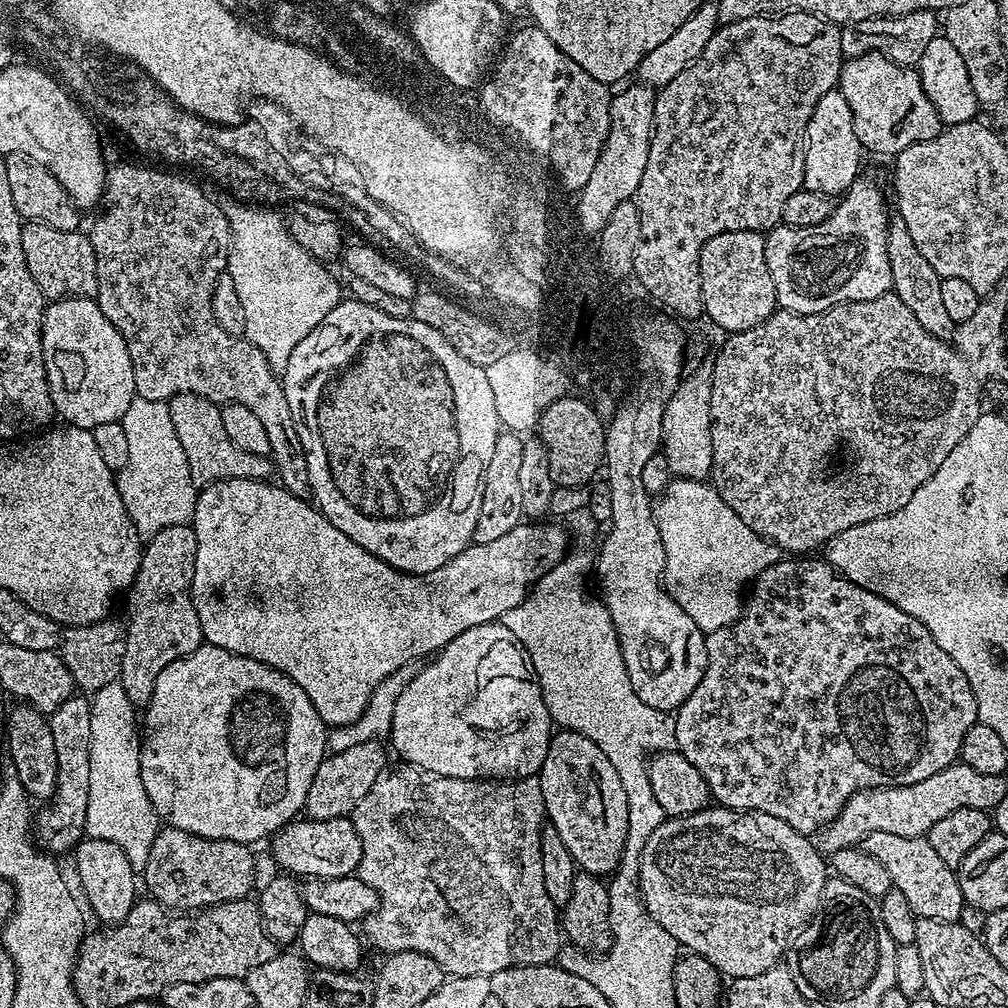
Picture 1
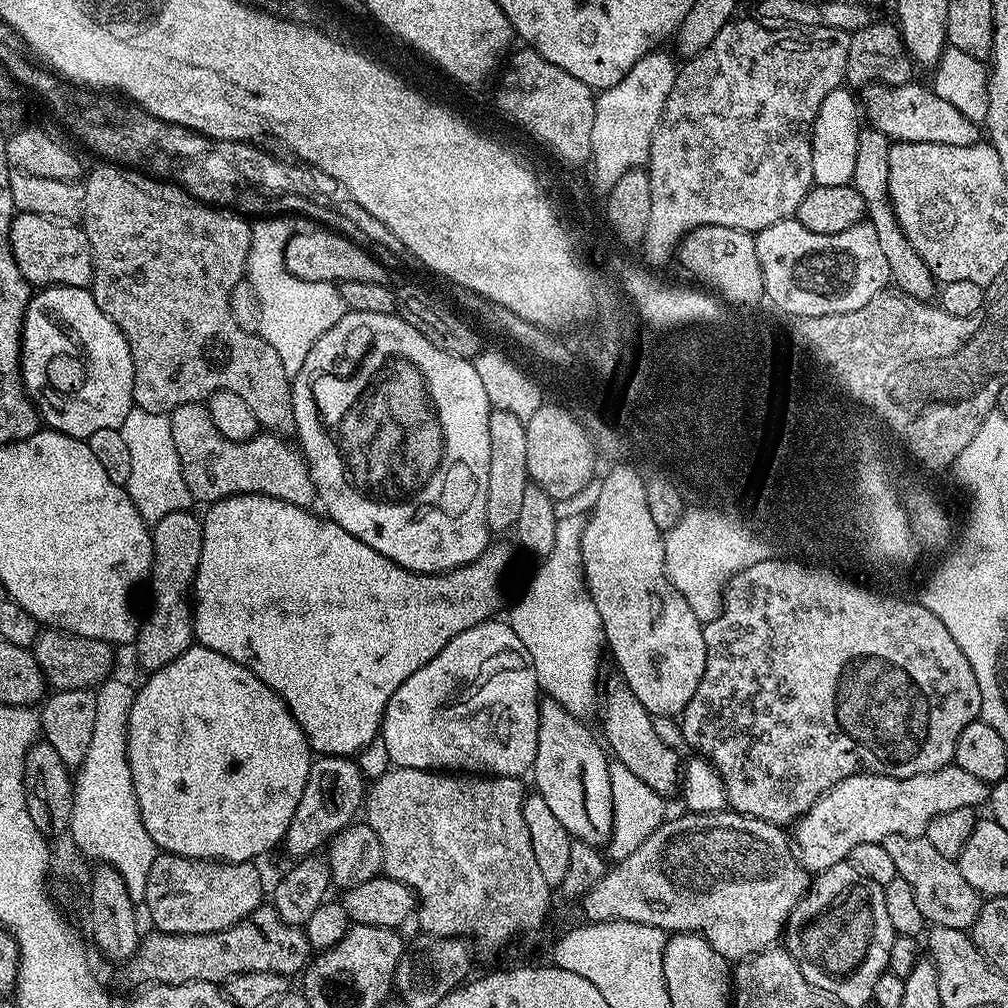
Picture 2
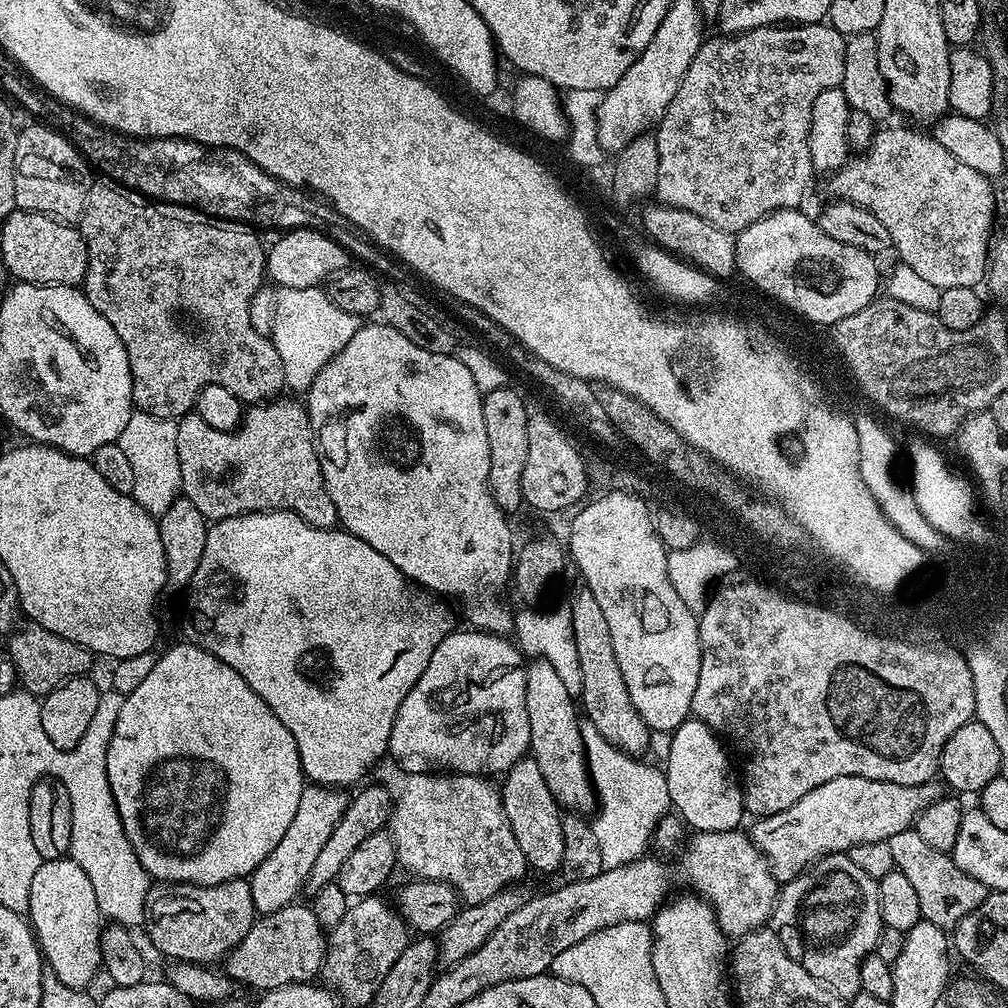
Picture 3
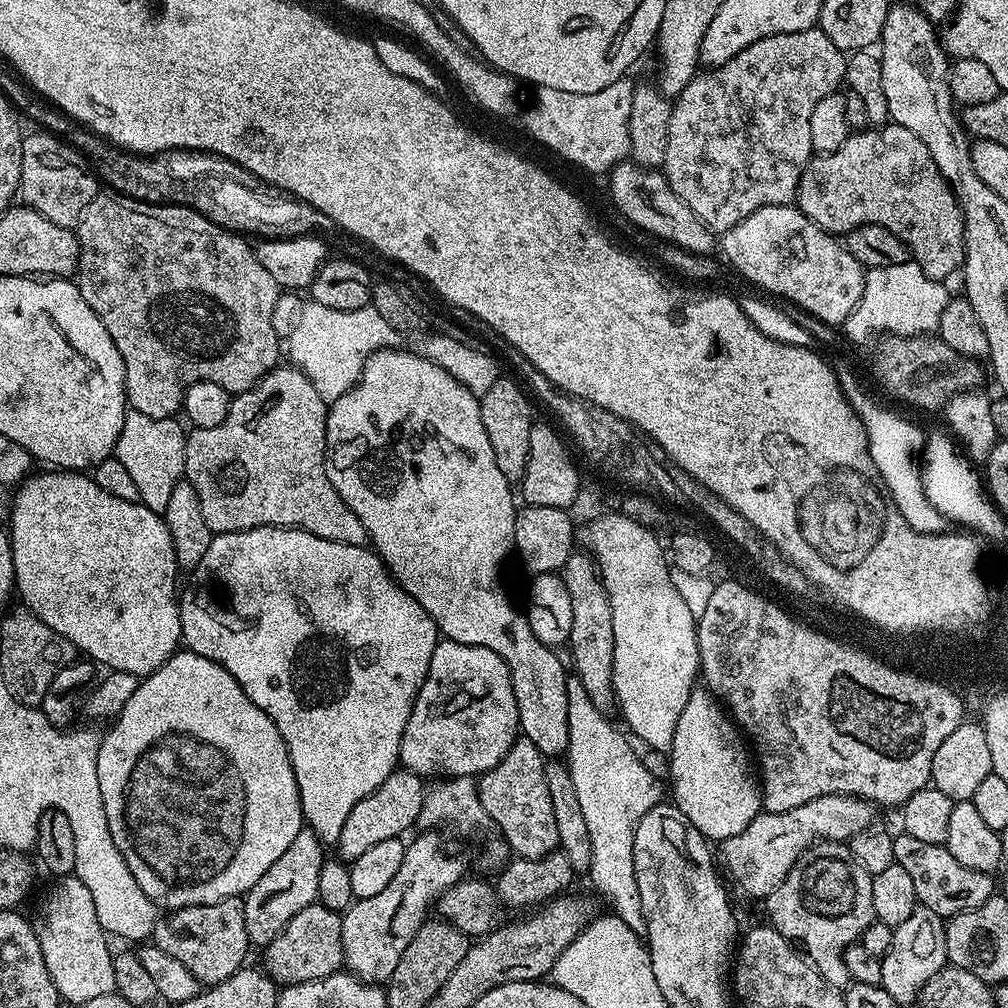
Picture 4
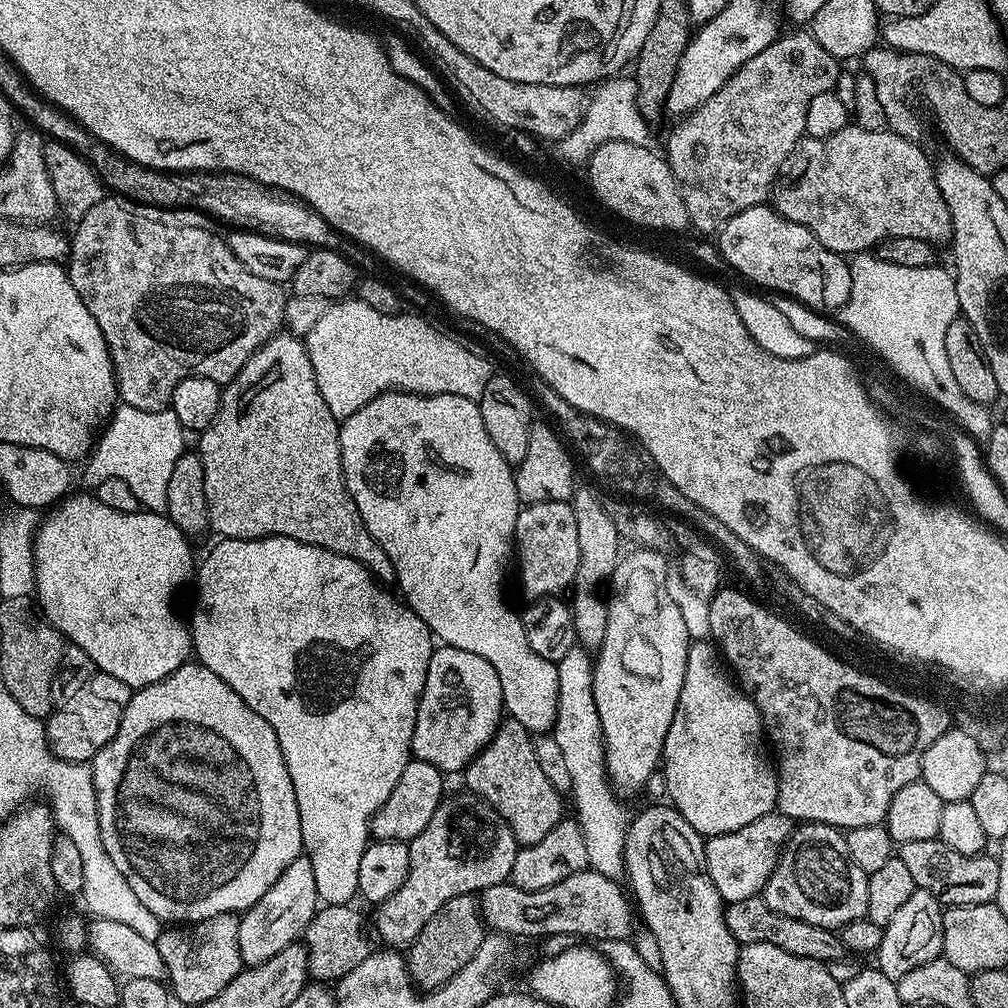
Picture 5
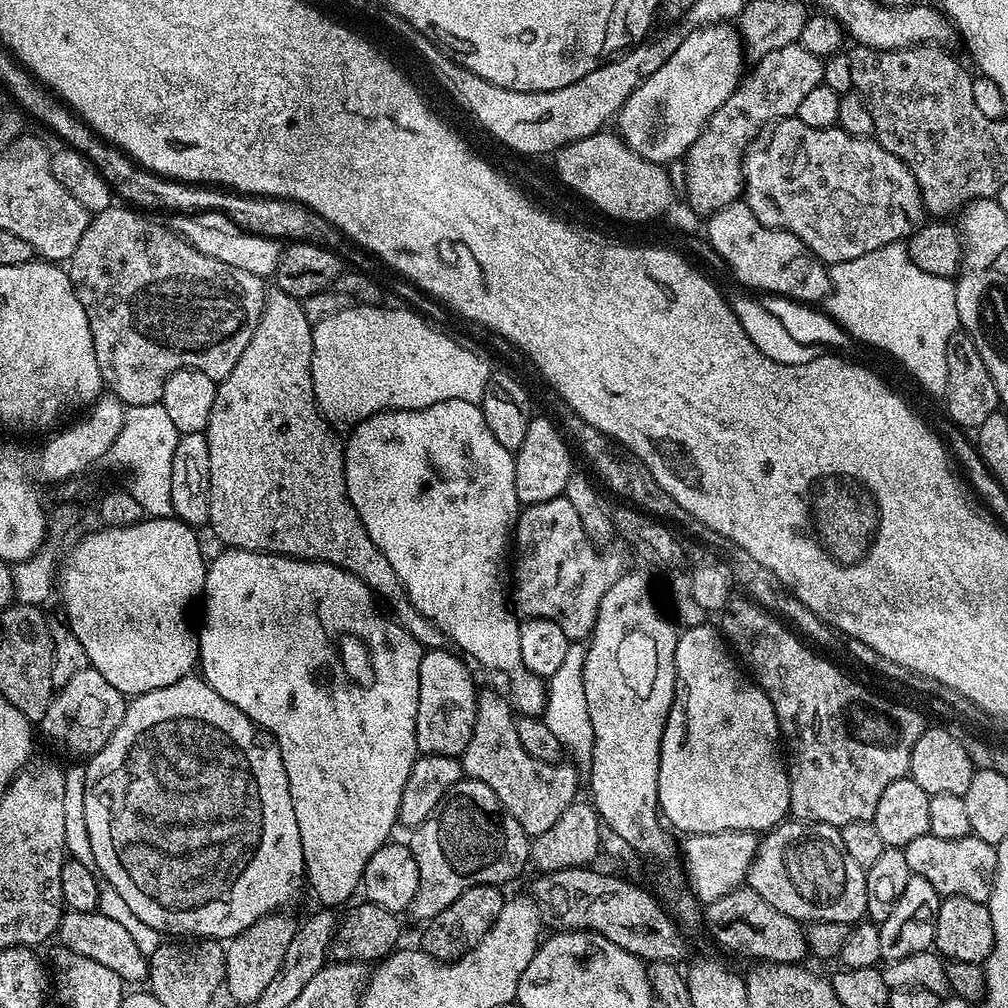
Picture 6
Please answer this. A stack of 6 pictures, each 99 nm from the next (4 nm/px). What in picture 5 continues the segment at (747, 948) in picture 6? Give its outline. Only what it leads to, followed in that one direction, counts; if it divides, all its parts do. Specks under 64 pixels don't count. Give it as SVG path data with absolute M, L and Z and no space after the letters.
M763 895L742 898L742 902L727 905L724 917L730 934L734 934L737 944L741 946L750 942L770 942L770 946L782 946L782 950L798 954L798 958L814 958L821 962L845 959L844 943L833 929L778 914L766 906Z

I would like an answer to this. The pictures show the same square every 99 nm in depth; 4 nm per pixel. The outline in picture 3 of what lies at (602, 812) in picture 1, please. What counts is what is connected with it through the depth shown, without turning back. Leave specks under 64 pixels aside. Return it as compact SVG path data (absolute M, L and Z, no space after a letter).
M533 659L527 670L526 714L530 718L530 758L538 762L538 770L542 770L542 778L546 778L546 786L550 786L550 794L554 794L561 809L572 814L595 813L598 807L596 790L588 774L588 759L580 730L582 716L577 701L570 690L566 690L562 678L554 674L550 662Z

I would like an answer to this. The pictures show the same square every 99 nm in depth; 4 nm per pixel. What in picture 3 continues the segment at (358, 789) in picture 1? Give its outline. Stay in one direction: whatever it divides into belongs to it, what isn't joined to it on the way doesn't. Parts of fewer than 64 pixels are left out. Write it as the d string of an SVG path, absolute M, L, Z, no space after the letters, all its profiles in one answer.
M309 783L302 790L302 798L298 798L298 810L294 813L294 822L282 834L278 846L270 850L270 854L256 868L250 877L254 906L257 913L267 914L282 910L287 904L293 903L301 891L305 891L314 862L322 848L334 834L344 811L348 808L350 796L347 791L322 787Z

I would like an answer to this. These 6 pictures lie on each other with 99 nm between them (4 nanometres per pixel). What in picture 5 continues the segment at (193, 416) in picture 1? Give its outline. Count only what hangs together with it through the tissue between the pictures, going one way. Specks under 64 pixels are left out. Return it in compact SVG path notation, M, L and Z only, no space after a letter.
M277 334L257 350L255 354L242 366L242 370L229 384L223 385L220 393L220 409L209 428L199 433L200 448L198 455L202 462L202 474L204 475L204 493L208 503L208 523L211 531L217 532L217 537L229 540L253 540L254 538L266 538L267 536L285 536L294 538L298 542L306 542L310 546L322 546L334 554L346 554L362 566L366 566L377 581L395 581L396 571L382 546L366 530L362 522L362 514L358 514L358 506L354 506L354 498L350 498L348 487L342 474L342 458L340 457L340 426L341 421L334 414L330 414L330 406L326 406L326 398L322 398L322 390L318 390L318 382L314 374L314 366L310 362L307 343L301 337L291 334Z

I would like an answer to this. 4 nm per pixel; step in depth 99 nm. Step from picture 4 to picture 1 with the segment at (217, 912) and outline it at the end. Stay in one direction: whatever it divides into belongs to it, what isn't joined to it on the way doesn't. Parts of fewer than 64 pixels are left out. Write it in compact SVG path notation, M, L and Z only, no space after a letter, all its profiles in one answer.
M164 826L157 831L156 837L154 838L154 846L150 846L150 858L146 858L142 869L142 884L143 887L144 884L148 887L147 895L151 897L151 899L157 900L160 904L163 904L165 908L175 910L180 914L192 914L197 910L213 908L216 904L229 904L235 900L245 899L245 897L251 893L248 891L256 884L256 856L252 852L255 851L253 851L249 845L239 844L233 840L211 840L210 838L202 838L198 834L190 834L186 830L178 830L177 828Z

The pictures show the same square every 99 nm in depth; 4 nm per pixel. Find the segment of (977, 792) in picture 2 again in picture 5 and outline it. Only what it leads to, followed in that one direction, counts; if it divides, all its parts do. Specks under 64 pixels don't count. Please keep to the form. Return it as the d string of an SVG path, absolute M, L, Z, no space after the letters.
M773 810L768 815L750 822L750 826L742 826L742 830L710 836L703 841L702 851L708 873L725 905L742 902L742 898L763 893L770 874L780 861L780 853L784 851L793 831L793 821Z

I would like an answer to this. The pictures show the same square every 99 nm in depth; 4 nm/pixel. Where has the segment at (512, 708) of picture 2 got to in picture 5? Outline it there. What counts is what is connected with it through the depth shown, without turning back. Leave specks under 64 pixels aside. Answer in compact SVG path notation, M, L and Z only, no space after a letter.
M433 651L430 658L430 666L426 670L426 682L424 683L424 693L420 695L420 705L418 714L414 722L414 738L412 739L412 756L422 762L430 762L439 772L445 774L463 773L468 767L468 763L477 756L482 749L490 742L490 738L496 732L502 719L502 709L504 707L504 695L500 693L499 683L492 682L488 692L480 692L484 684L480 680L472 677L472 672L464 664L456 664L451 668L452 660L447 656L447 651Z

